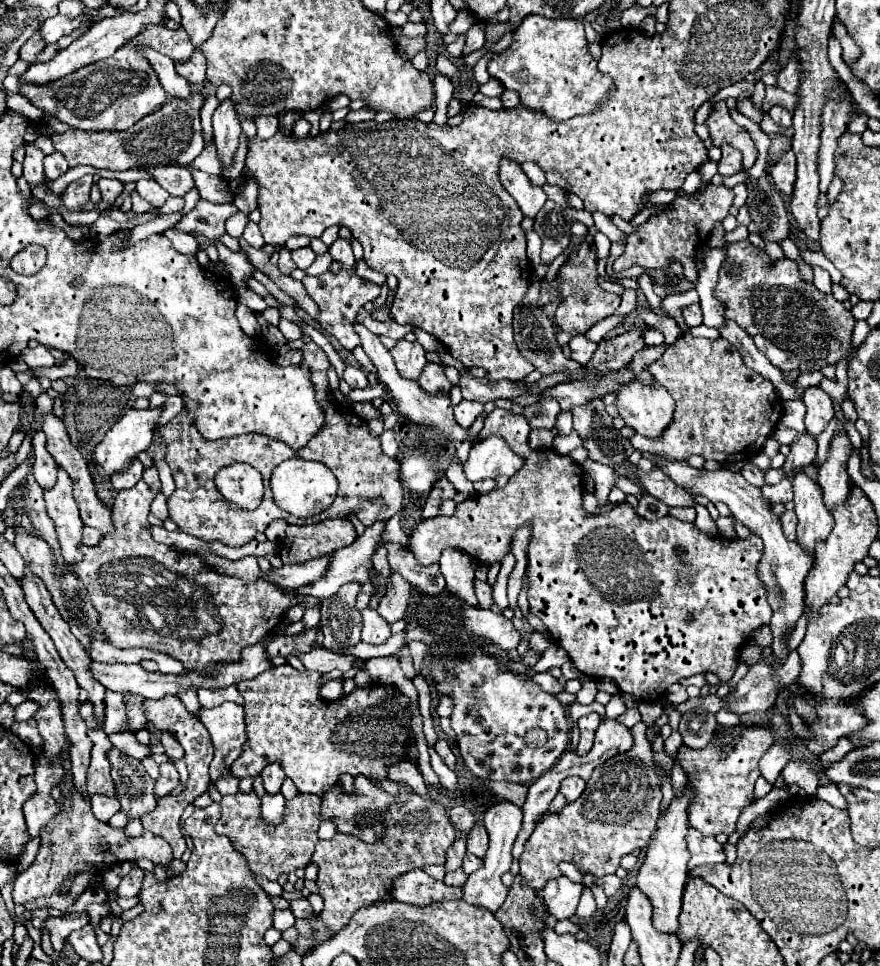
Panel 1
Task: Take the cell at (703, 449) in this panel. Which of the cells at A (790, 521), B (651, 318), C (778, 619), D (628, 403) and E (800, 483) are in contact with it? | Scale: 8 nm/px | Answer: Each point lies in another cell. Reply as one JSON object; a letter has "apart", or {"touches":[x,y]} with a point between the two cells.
{"A":"apart","B":{"touches":[676,340]},"C":{"touches":[668,457]},"D":{"touches":[672,415]},"E":"apart"}

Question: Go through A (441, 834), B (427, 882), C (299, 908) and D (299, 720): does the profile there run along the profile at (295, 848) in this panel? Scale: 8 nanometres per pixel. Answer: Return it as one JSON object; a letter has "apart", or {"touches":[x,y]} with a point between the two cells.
{"A":{"touches":[313,850]},"B":"apart","C":"apart","D":{"touches":[311,793]}}

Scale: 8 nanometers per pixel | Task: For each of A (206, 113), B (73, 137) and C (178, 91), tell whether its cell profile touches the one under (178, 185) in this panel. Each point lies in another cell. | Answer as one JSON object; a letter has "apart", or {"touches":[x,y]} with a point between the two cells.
{"A":"apart","B":{"touches":[167,163]},"C":"apart"}

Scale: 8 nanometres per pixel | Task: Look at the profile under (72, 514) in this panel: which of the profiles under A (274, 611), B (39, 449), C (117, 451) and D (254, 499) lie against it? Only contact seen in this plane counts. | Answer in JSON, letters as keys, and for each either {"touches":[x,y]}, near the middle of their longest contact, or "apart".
{"A":{"touches":[80,559]},"B":{"touches":[55,482]},"C":"apart","D":"apart"}

